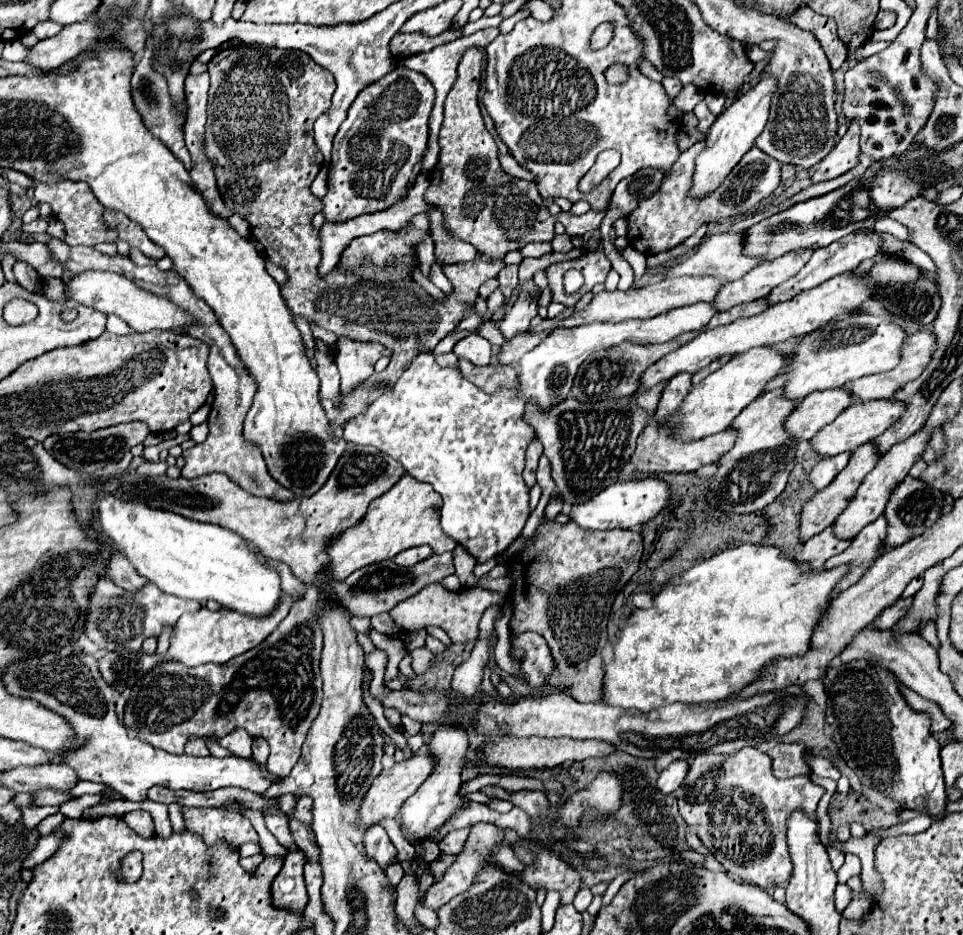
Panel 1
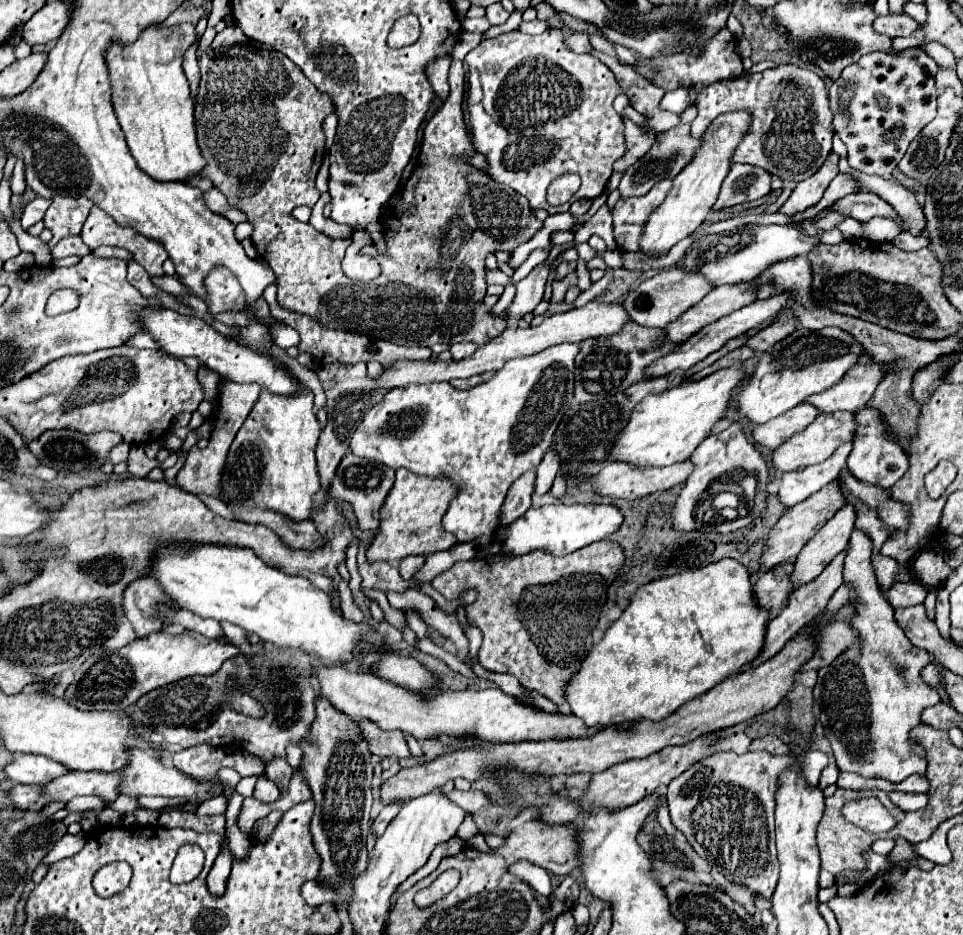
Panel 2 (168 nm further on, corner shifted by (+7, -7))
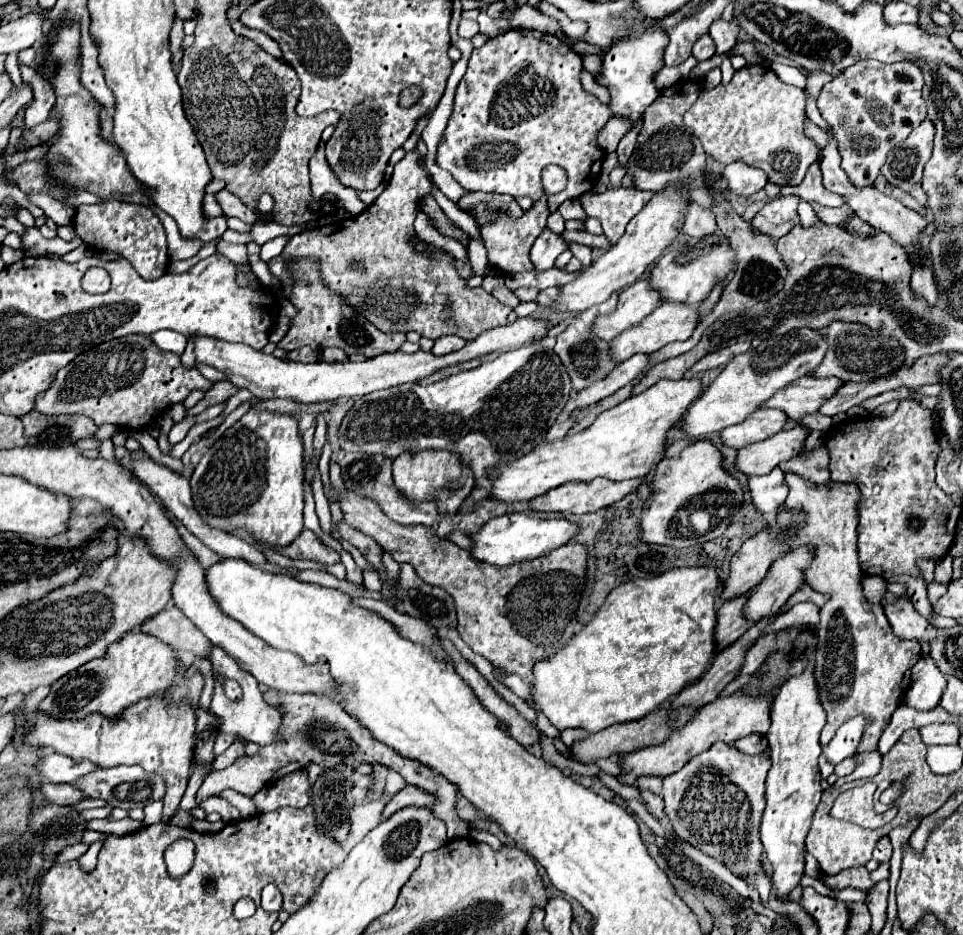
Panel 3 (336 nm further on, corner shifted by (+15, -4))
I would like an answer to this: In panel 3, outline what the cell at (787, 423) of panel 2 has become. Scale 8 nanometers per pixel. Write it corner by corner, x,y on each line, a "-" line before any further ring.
760,408
756,412
752,412
752,416
748,416
748,420
728,426
720,432
720,440
724,446
730,448
744,448
752,442
760,442
766,440
774,434
778,434
782,430
782,426
786,424
788,416
784,416
784,412
776,410
776,408

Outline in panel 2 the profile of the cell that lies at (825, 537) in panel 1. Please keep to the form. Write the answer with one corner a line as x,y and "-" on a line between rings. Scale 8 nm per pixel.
786,561
762,573
754,583
758,605
770,611
770,619
774,619
788,605
788,597
794,591
792,571
794,571
794,563

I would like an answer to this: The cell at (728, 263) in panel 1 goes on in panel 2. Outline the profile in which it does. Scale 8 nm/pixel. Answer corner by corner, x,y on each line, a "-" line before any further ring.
676,265
672,269
664,269
662,273
644,279
634,291
628,293
624,299
624,307
628,309
632,321
644,325
644,327
666,327
674,319
678,319
688,307
696,305
700,299
708,295
708,291
714,289
714,285
708,285
708,281
702,275
694,275
696,271
684,271
684,267

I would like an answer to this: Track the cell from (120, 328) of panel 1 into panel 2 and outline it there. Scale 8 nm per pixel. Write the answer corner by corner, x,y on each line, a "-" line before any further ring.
146,333
134,335
132,339
128,339
128,343
126,343
126,345
136,347
136,349
160,349
160,345
158,345
158,343
154,343
154,339
152,339
152,337
148,337

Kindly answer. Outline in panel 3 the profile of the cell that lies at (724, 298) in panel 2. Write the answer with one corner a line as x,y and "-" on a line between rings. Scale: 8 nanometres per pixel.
662,304
652,314
648,314
640,324
628,328
628,332
622,332
614,340
610,340
610,356
616,364
620,364
634,354
652,354
670,342
688,340
696,328
696,320
698,320
698,308
696,306

